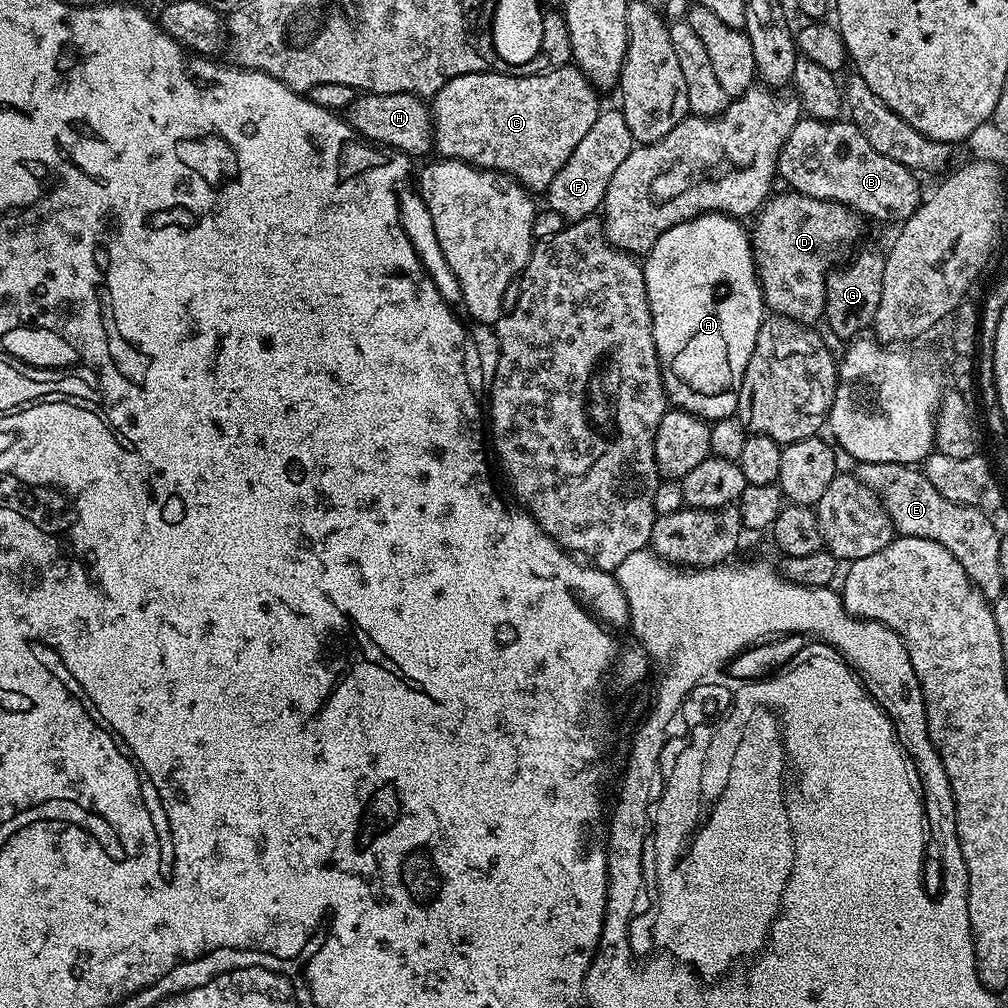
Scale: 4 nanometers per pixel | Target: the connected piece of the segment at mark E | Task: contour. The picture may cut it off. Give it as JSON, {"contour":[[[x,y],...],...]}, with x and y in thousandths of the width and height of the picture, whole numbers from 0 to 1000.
{"contour":[[[854,458],[850,459],[848,463],[847,471],[859,483],[869,488],[877,500],[877,505],[881,508],[881,513],[885,515],[886,525],[893,532],[910,532],[931,538],[931,542],[938,542],[938,546],[942,546],[942,550],[946,550],[946,554],[950,554],[950,558],[954,562],[954,565],[958,565],[962,577],[966,577],[966,581],[978,594],[983,597],[989,595],[991,591],[997,590],[998,577],[994,573],[994,562],[992,561],[993,529],[988,528],[987,522],[984,521],[985,513],[981,509],[973,508],[971,504],[963,504],[957,500],[947,500],[935,494],[935,490],[931,490],[931,486],[927,486],[927,482],[923,482],[923,478],[917,473],[916,467],[912,463],[899,460],[857,460]]]}

